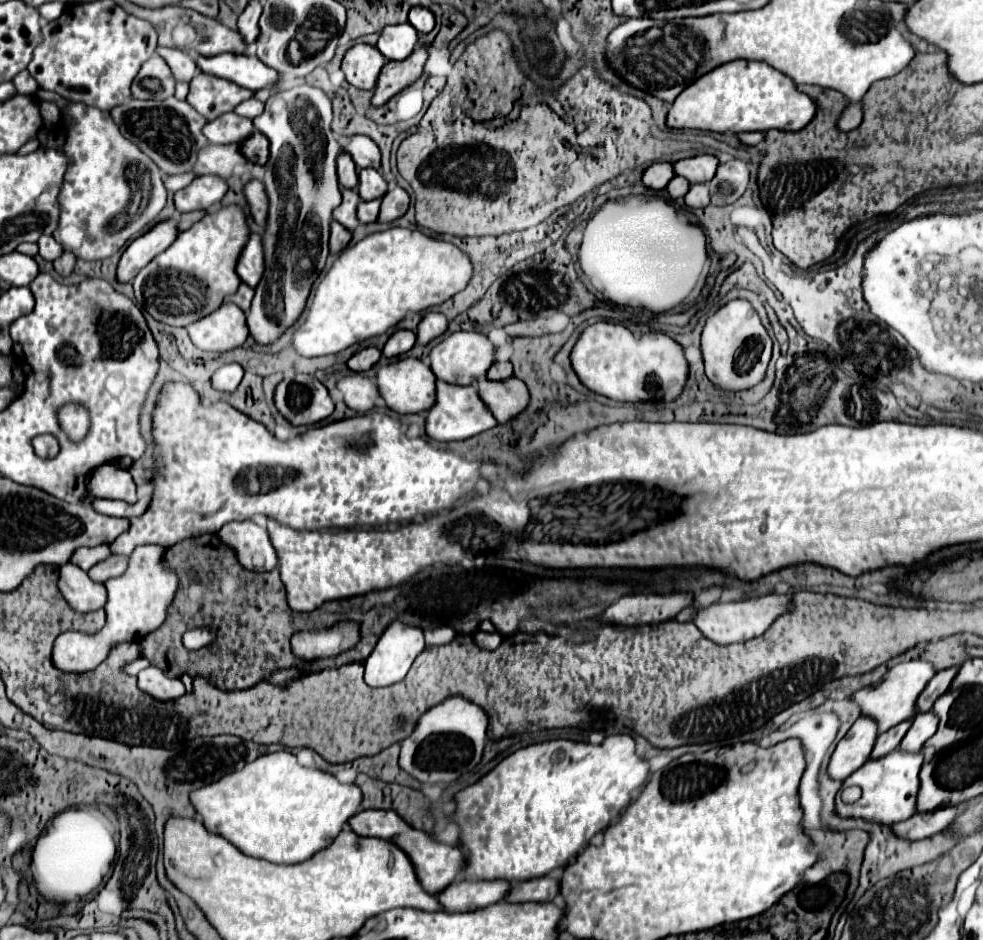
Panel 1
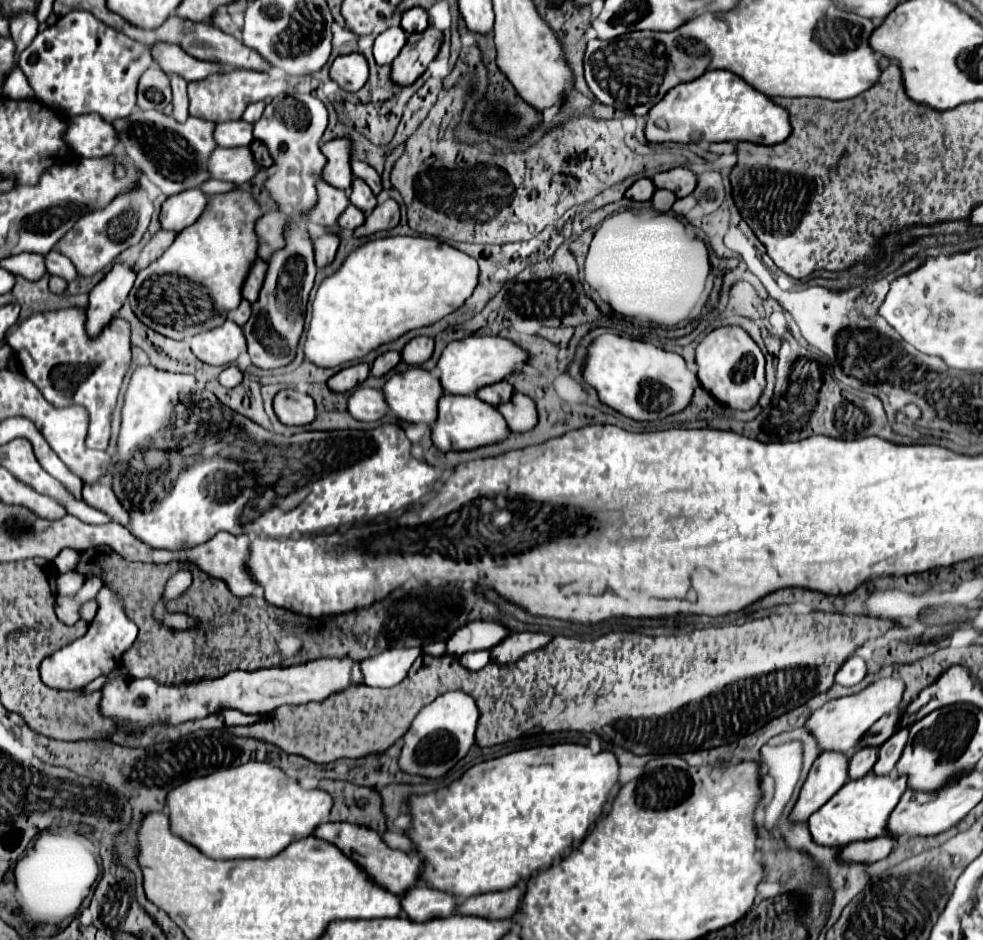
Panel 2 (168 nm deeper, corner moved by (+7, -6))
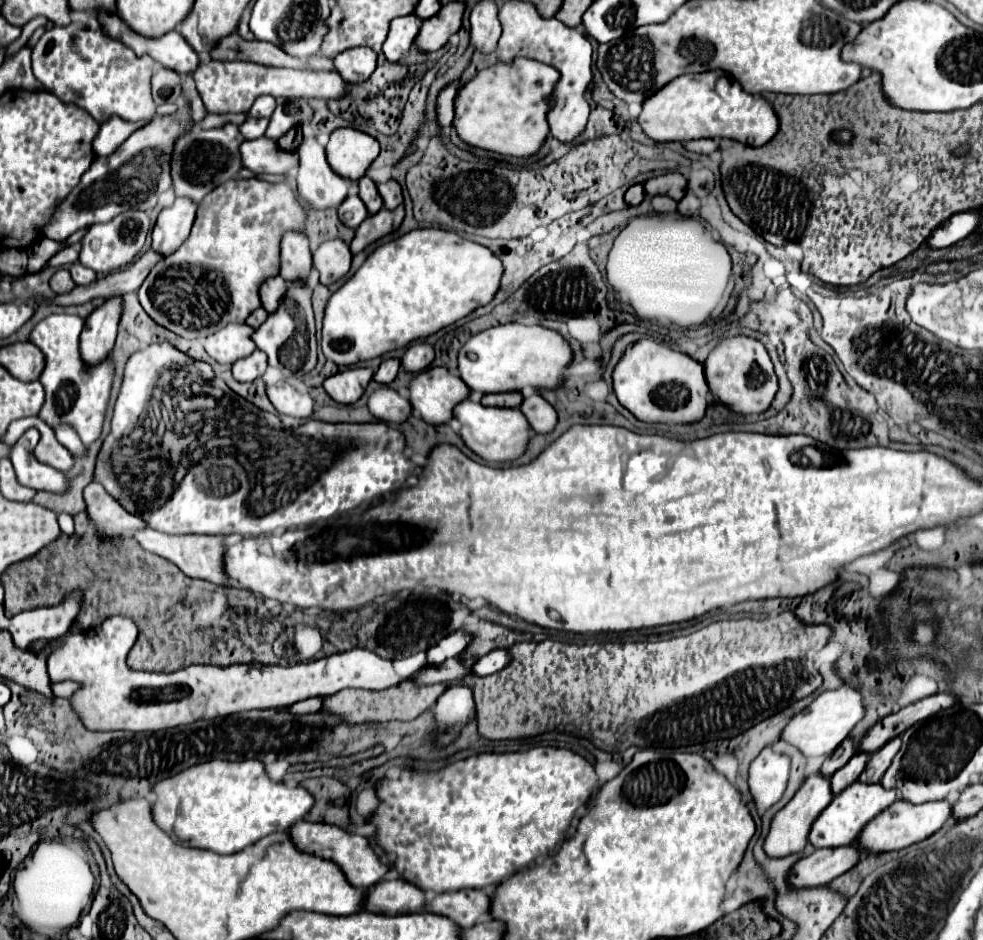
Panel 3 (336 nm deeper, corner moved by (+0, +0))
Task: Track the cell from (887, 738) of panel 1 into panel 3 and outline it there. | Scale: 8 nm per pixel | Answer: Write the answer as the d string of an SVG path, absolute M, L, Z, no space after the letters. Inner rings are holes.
M859 752L859 754L853 756L843 768L839 768L839 770L831 776L833 794L837 794L837 792L841 792L843 788L847 788L849 784L853 784L853 782L859 778L859 774L863 772L867 760L869 760L869 754L867 754L867 752Z

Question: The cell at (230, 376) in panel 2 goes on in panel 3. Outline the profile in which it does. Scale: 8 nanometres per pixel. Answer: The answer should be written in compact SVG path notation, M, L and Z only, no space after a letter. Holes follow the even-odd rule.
M255 350L253 354L239 358L233 364L233 378L237 382L251 382L255 378L259 378L267 368L267 356L261 350Z

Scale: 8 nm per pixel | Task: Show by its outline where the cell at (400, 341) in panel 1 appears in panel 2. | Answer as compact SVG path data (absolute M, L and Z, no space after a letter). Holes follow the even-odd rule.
M386 352L382 356L376 358L376 362L372 364L372 376L384 376L388 374L396 364L400 362L400 354L398 352Z

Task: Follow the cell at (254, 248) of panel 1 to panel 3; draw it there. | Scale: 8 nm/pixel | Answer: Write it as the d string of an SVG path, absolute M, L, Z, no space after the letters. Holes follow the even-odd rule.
M271 276L267 278L261 288L259 288L259 296L263 302L263 308L267 312L273 312L281 300L281 292L285 292L285 280L281 276Z

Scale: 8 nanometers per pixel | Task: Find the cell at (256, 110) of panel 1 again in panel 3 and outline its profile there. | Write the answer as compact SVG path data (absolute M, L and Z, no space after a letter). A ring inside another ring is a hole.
M261 96L251 106L249 114L255 118L269 118L273 114L273 110L275 110L275 98L273 96Z

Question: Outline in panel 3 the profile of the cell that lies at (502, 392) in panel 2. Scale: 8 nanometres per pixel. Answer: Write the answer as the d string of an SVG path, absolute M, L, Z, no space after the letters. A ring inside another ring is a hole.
M501 392L501 394L485 394L481 398L481 404L485 406L507 406L507 408L517 408L523 400L521 392Z

